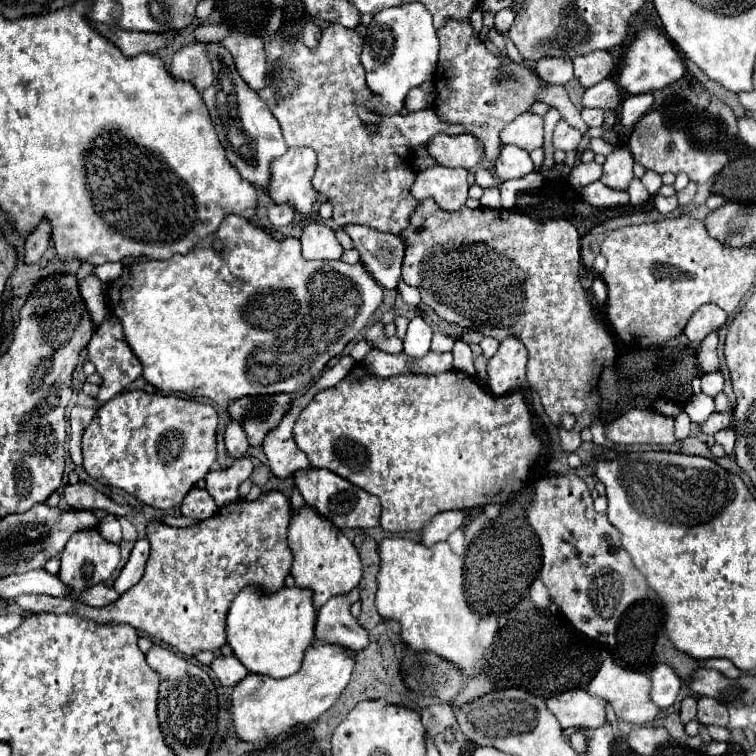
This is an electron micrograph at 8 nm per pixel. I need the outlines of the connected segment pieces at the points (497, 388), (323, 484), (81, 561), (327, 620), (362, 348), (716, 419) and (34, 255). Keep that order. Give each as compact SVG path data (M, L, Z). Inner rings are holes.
M507 337L499 351L489 359L489 391L493 395L505 395L517 391L525 385L525 365L527 365L527 349L519 339Z
M311 469L295 475L295 485L299 493L305 499L305 505L315 509L319 515L323 515L327 521L331 521L335 527L357 527L357 529L369 529L379 525L381 517L381 503L375 495L351 485L347 479L327 471L327 469Z
M91 529L91 531L79 531L79 533L73 533L71 539L67 541L65 549L61 551L59 555L59 561L61 561L61 569L59 569L59 579L61 583L67 585L67 589L79 597L81 591L89 589L91 585L97 585L97 583L103 583L107 581L113 571L117 569L119 565L119 559L121 559L121 553L119 553L119 545L117 543L109 543L105 541L97 529Z
M359 587L349 595L333 597L319 609L315 625L315 643L343 643L353 651L361 651L369 645L369 633L351 615L351 599L359 599Z
M362 339L357 342L350 351L350 356L357 362L361 361L371 350L373 346L371 343Z
M713 413L705 423L701 423L701 429L707 433L707 435L715 435L717 431L723 431L723 429L733 429L733 415L719 415L719 413Z
M41 223L29 237L27 237L27 243L25 243L25 263L37 263L43 253L47 251L49 243L51 243L51 227L49 223Z

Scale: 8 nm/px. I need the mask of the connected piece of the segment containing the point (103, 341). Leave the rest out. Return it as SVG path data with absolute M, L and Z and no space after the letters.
M109 315L105 319L105 323L93 333L87 349L89 349L89 361L97 367L97 373L103 377L103 385L99 387L99 395L95 397L97 405L107 403L113 395L121 393L129 383L133 383L135 379L141 377L141 363L133 355L131 347L123 341L123 327L113 315Z

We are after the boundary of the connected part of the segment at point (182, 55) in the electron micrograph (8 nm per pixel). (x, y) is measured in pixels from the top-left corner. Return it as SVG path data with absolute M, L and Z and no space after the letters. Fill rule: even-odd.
M197 41L197 43L189 43L189 45L181 47L173 55L171 69L169 69L169 73L175 79L193 83L199 93L203 93L207 87L211 87L211 83L215 79L211 61L203 53L203 43L205 41Z

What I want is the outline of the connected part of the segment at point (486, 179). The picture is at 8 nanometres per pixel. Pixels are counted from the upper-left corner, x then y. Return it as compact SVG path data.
M477 169L475 171L475 179L481 187L499 187L499 181L493 173L489 173L487 169Z

